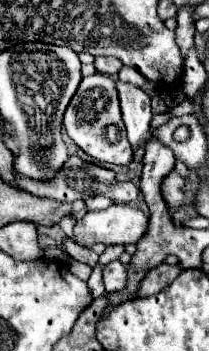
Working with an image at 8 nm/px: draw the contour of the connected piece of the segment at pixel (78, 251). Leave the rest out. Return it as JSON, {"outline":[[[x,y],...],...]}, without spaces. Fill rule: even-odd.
{"outline":[[[63,238],[63,246],[65,246],[65,252],[71,256],[71,258],[75,258],[75,260],[79,260],[79,262],[85,262],[85,264],[89,264],[91,268],[95,268],[97,266],[97,262],[99,262],[99,256],[97,256],[97,252],[93,252],[93,250],[89,250],[89,248],[83,248],[83,246],[79,246],[77,242],[73,242],[71,238]]]}

